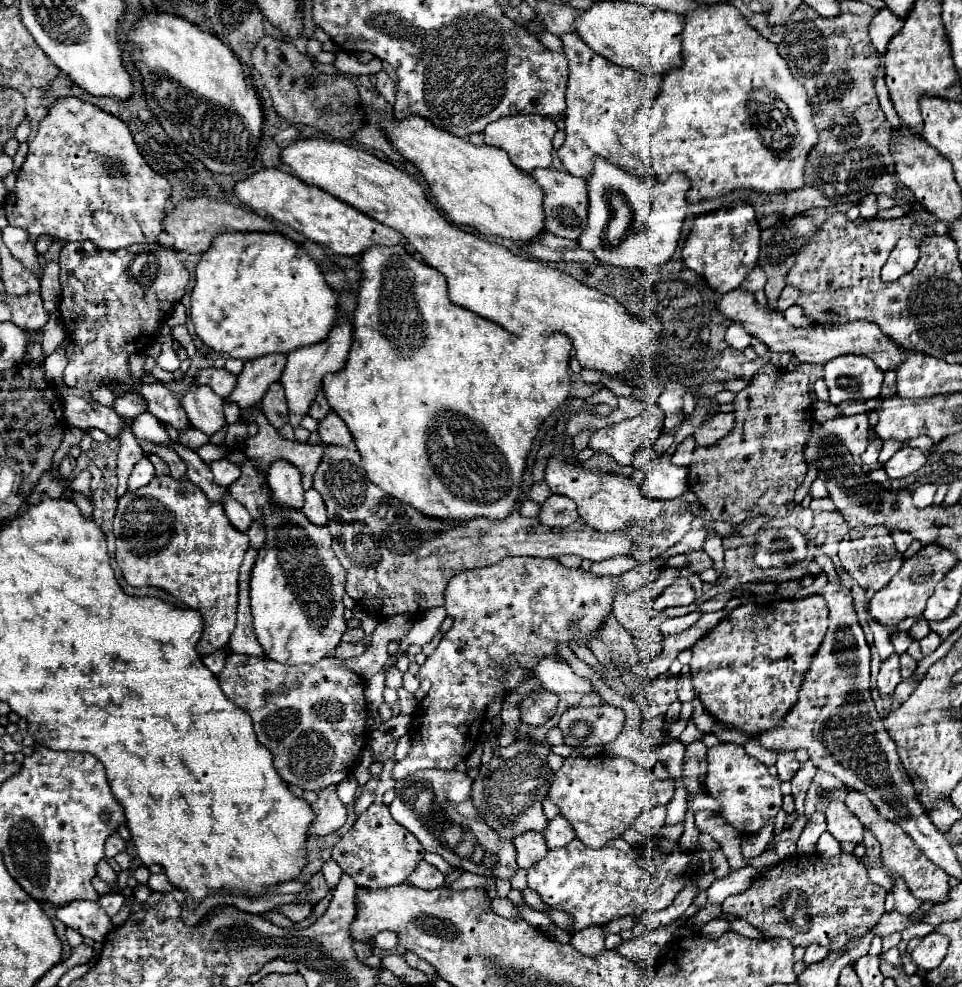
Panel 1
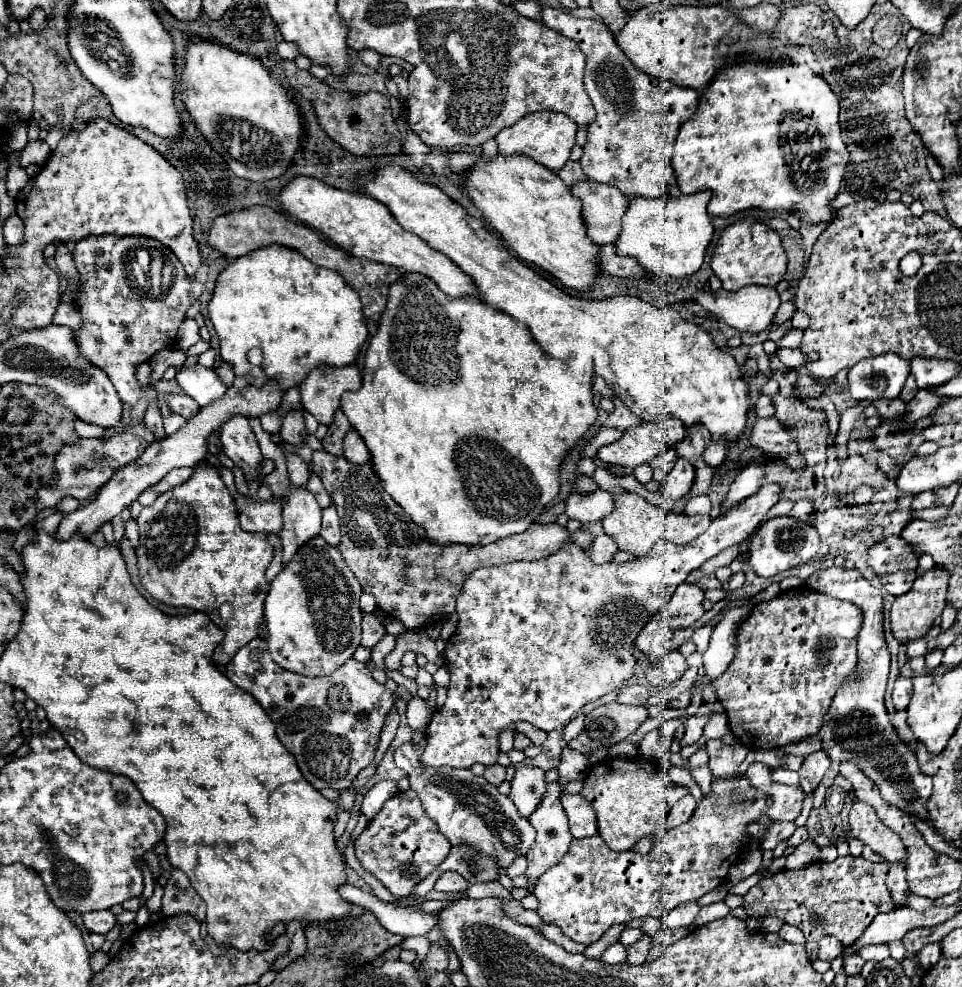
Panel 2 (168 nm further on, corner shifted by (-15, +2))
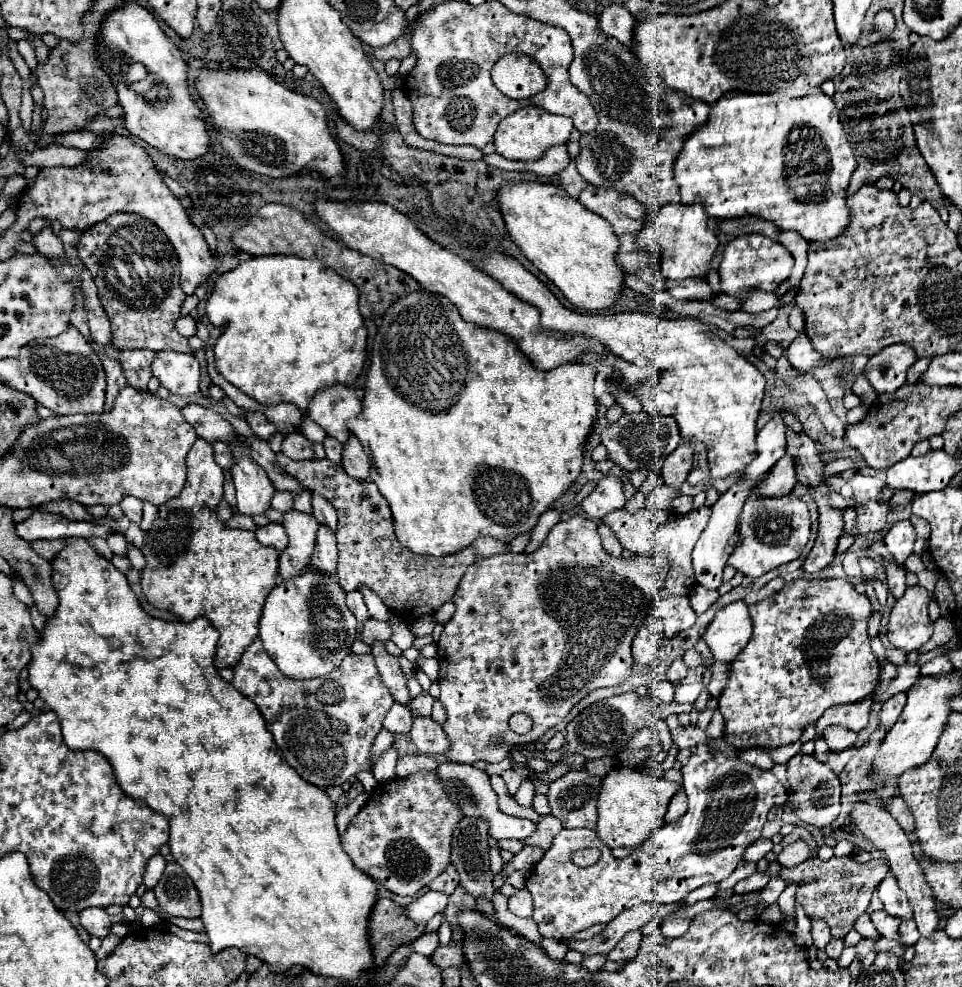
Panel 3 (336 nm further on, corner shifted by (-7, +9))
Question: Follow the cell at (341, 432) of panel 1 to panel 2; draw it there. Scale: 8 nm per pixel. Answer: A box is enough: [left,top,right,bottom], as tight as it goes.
[343,430,369,464]

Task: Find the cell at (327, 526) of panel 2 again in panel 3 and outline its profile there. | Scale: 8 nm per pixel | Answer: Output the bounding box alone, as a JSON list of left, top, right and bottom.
[311,525,337,577]

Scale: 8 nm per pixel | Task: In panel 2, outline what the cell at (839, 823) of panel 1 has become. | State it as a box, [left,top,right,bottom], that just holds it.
[849,800,905,864]

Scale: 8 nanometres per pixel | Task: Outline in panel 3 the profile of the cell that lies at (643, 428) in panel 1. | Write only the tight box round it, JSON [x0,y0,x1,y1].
[601,411,681,473]

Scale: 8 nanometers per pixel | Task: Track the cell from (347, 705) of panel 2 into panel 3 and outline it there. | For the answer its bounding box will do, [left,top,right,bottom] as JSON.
[231,639,393,789]

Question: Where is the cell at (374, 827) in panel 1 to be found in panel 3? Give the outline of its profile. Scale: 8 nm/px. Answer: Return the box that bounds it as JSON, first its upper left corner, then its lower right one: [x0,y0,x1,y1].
[341,771,463,897]

